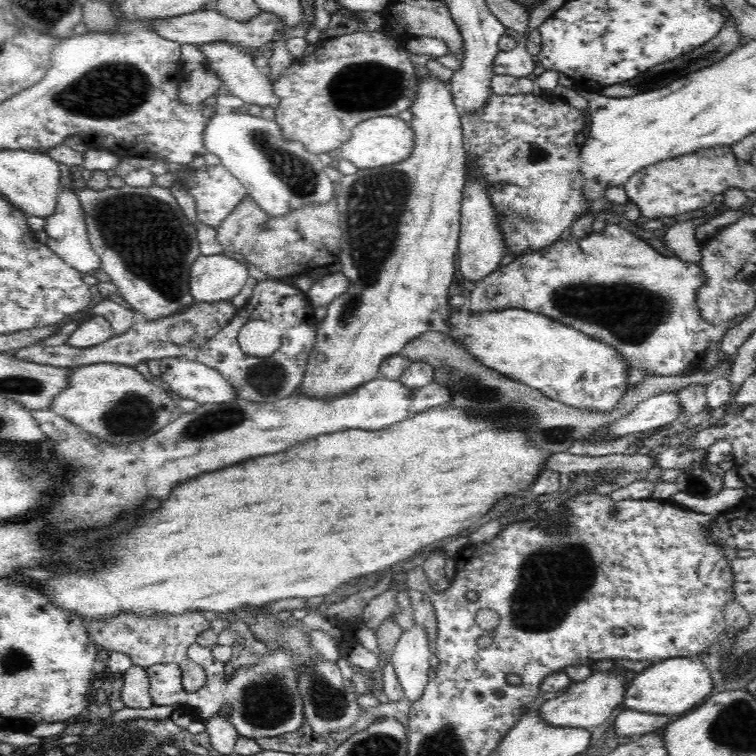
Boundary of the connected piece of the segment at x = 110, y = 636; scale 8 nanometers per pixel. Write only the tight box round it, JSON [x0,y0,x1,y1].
[88,612,210,692]

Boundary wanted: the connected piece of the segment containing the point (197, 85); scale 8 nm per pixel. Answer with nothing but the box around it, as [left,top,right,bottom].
[177,67,223,104]

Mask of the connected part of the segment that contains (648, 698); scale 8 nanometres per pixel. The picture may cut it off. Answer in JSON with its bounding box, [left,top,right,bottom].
[622,656,712,715]

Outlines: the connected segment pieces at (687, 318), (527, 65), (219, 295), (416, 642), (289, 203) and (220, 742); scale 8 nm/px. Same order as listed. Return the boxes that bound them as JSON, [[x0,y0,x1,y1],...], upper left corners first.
[[470,224,746,392],[494,38,538,78],[190,254,250,301],[389,624,430,702],[204,109,336,215],[204,706,238,755]]

